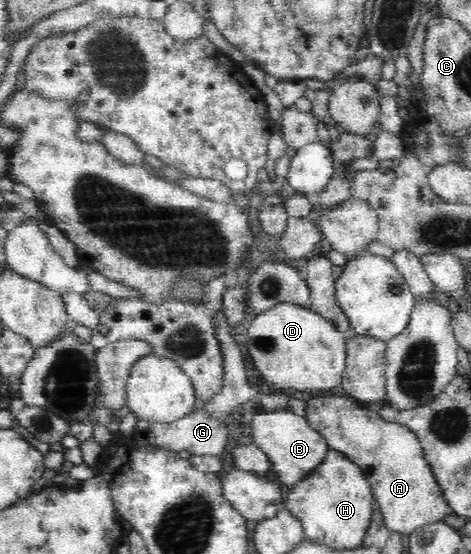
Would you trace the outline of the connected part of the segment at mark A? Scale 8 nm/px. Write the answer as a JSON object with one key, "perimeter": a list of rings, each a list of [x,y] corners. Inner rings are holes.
{"perimeter":[[[320,391],[305,403],[308,424],[327,440],[329,448],[343,452],[362,469],[390,530],[408,535],[416,528],[444,522],[444,518],[455,514],[424,456],[418,435],[405,424],[386,420],[379,411],[369,410],[366,404],[345,395],[328,396]]]}

